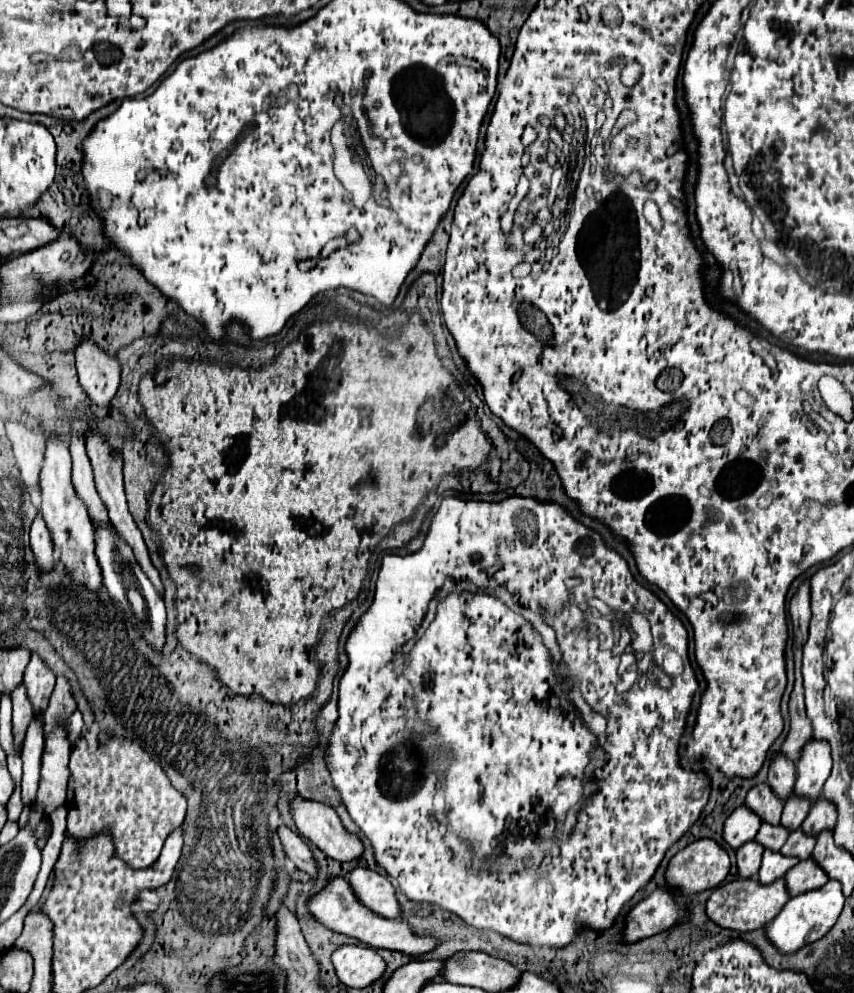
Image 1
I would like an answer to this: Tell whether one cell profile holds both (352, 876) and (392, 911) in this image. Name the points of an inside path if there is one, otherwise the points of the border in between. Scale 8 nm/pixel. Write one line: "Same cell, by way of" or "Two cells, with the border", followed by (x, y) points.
Same cell, by way of (378, 895)

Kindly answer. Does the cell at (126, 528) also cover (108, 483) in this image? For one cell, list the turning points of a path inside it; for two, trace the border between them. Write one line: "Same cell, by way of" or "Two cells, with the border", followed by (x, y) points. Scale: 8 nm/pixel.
Same cell, by way of (121, 505)

